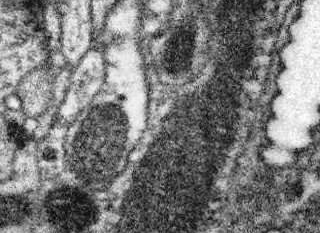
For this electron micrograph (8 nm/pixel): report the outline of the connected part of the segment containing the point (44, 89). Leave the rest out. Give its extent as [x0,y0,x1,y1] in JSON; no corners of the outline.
[17,63,58,119]

